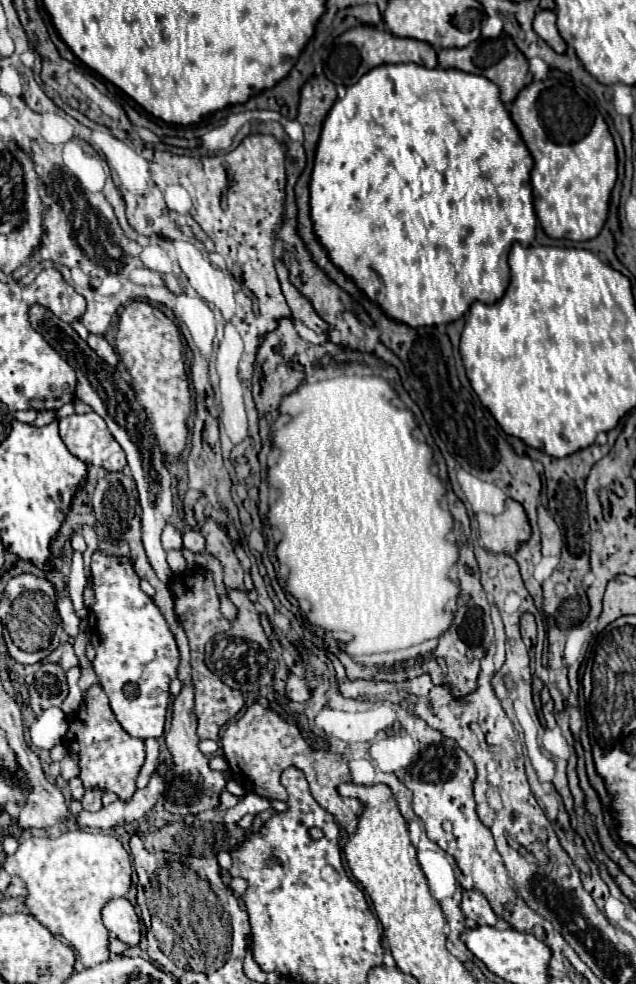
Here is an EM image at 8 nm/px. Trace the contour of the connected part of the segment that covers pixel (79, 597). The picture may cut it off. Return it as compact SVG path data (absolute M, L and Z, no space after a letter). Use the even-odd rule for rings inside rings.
M73 553L71 561L71 575L69 575L69 593L79 617L87 615L87 607L83 605L83 589L85 589L85 571L83 571L83 557L81 553Z

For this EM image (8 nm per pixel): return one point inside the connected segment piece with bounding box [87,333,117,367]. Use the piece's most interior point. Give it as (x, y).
(96, 342)

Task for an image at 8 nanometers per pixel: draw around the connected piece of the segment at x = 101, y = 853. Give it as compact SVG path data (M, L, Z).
M67 831L61 833L57 839L49 837L29 837L23 841L13 855L5 861L5 871L9 875L17 875L27 885L25 895L25 909L45 925L53 935L63 937L79 955L85 967L95 967L109 959L109 931L101 921L101 909L119 897L125 897L131 887L131 861L129 853L123 849L121 841L115 835L107 833L91 833L91 831Z

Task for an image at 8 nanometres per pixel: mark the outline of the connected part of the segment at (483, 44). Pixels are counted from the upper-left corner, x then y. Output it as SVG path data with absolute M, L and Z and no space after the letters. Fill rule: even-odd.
M503 33L503 37L495 37L495 39L479 39L479 43L471 43L463 49L441 49L437 53L439 57L439 65L441 67L455 67L467 73L475 73L475 75L483 75L487 79L491 79L493 83L499 85L501 89L501 101L509 107L517 93L529 83L531 73L529 73L529 61L525 59L525 55L517 49L517 45L513 43L513 39L509 35Z

